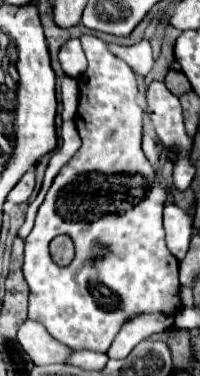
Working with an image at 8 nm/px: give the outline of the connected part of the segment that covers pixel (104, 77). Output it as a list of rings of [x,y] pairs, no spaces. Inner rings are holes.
[[[81,34],[79,36],[81,40],[81,46],[83,46],[83,52],[89,60],[89,68],[77,78],[79,82],[79,88],[81,88],[81,100],[79,100],[79,112],[75,116],[75,126],[77,126],[77,132],[83,140],[81,148],[77,150],[77,154],[59,170],[59,174],[55,176],[43,204],[39,206],[37,210],[37,218],[35,218],[35,226],[31,230],[31,234],[25,238],[24,243],[24,263],[23,274],[24,278],[31,288],[31,294],[29,294],[29,318],[35,320],[35,322],[41,322],[47,332],[59,340],[61,344],[69,346],[69,348],[89,348],[89,350],[97,350],[97,352],[107,352],[113,338],[119,334],[121,326],[125,320],[141,314],[141,312],[179,312],[181,310],[181,300],[177,296],[179,292],[179,260],[167,250],[165,246],[165,230],[163,230],[163,206],[165,206],[165,200],[167,200],[167,192],[165,188],[157,182],[155,178],[155,170],[153,166],[149,164],[149,160],[145,158],[143,150],[141,150],[141,128],[143,128],[143,110],[137,102],[137,78],[133,74],[133,70],[129,68],[129,64],[125,64],[121,58],[117,58],[115,54],[111,54],[111,50],[107,48],[107,42],[103,42],[101,38],[97,36],[91,36],[91,34]],[[99,228],[111,228],[111,232],[103,234],[99,232]],[[59,234],[67,234],[73,244],[75,244],[75,258],[69,266],[61,268],[57,266],[51,256],[49,256],[49,242],[59,236]],[[99,236],[107,240],[107,244],[99,244]]]

